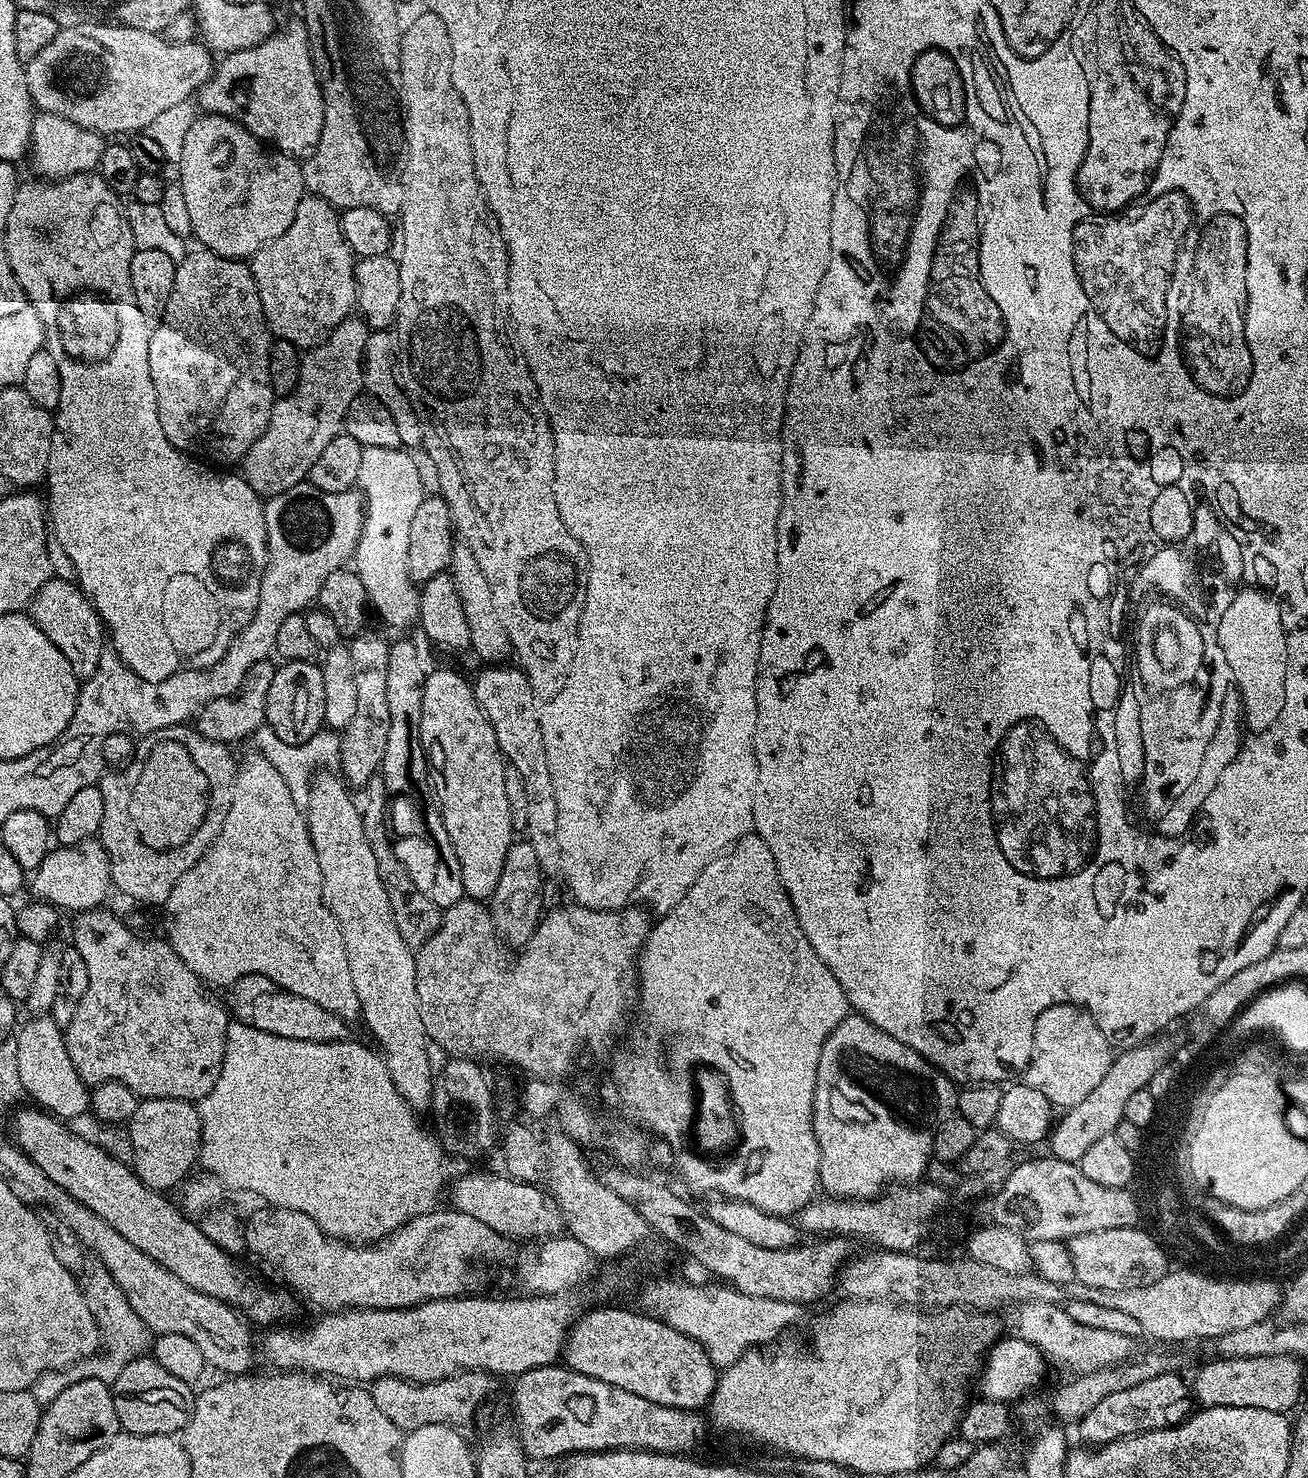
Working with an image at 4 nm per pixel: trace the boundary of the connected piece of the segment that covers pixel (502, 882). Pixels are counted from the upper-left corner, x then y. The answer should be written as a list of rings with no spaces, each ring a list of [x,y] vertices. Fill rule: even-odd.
[[[517,839],[510,846],[510,850],[506,850],[502,878],[498,878],[498,886],[490,897],[490,911],[496,927],[496,935],[505,945],[523,946],[536,932],[542,919],[540,907],[544,904],[544,883],[546,877],[538,866],[534,846],[530,846],[527,839]]]

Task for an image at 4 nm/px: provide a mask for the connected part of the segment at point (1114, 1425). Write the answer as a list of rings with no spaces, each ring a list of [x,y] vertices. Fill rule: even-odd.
[[[1180,1374],[1150,1378],[1146,1382],[1138,1382],[1138,1386],[1130,1386],[1130,1390],[1118,1390],[1118,1394],[1102,1398],[1102,1402],[1098,1402],[1098,1406],[1094,1406],[1094,1410],[1090,1410],[1090,1414],[1079,1421],[1081,1434],[1094,1443],[1092,1445],[1103,1446],[1113,1444],[1115,1440],[1138,1436],[1141,1432],[1170,1428],[1173,1424],[1181,1423],[1193,1411],[1193,1397],[1190,1395],[1189,1381],[1187,1384],[1182,1377],[1176,1375]]]

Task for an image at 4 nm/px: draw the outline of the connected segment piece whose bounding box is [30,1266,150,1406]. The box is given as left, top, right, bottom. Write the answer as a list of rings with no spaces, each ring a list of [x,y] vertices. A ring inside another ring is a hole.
[[[103,1266],[97,1267],[97,1272],[90,1272],[87,1273],[88,1281],[83,1281],[82,1284],[84,1300],[90,1306],[92,1317],[96,1319],[96,1324],[106,1341],[106,1348],[112,1352],[106,1353],[107,1351],[105,1351],[103,1354],[89,1356],[87,1360],[80,1360],[71,1368],[41,1374],[30,1389],[41,1406],[46,1406],[51,1400],[58,1398],[58,1394],[62,1394],[62,1390],[66,1390],[66,1386],[70,1386],[75,1380],[91,1378],[111,1382],[132,1359],[147,1353],[144,1351],[148,1348],[149,1330],[142,1322],[142,1318],[138,1318],[138,1314],[134,1314],[124,1291],[116,1285],[114,1278]]]

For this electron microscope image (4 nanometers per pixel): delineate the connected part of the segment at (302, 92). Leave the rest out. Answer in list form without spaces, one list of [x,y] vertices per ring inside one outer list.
[[[303,27],[288,28],[277,31],[268,40],[264,40],[258,46],[247,48],[241,52],[229,52],[226,58],[221,59],[215,65],[215,71],[211,78],[206,81],[204,87],[198,93],[200,99],[200,112],[204,114],[211,114],[214,116],[230,116],[240,121],[245,130],[257,140],[263,142],[265,145],[271,146],[273,149],[279,150],[285,154],[297,154],[296,152],[307,153],[309,150],[316,147],[318,138],[322,134],[322,122],[324,121],[324,92],[320,88],[320,79],[316,76],[316,67],[312,64],[312,49],[308,43],[308,38]]]

